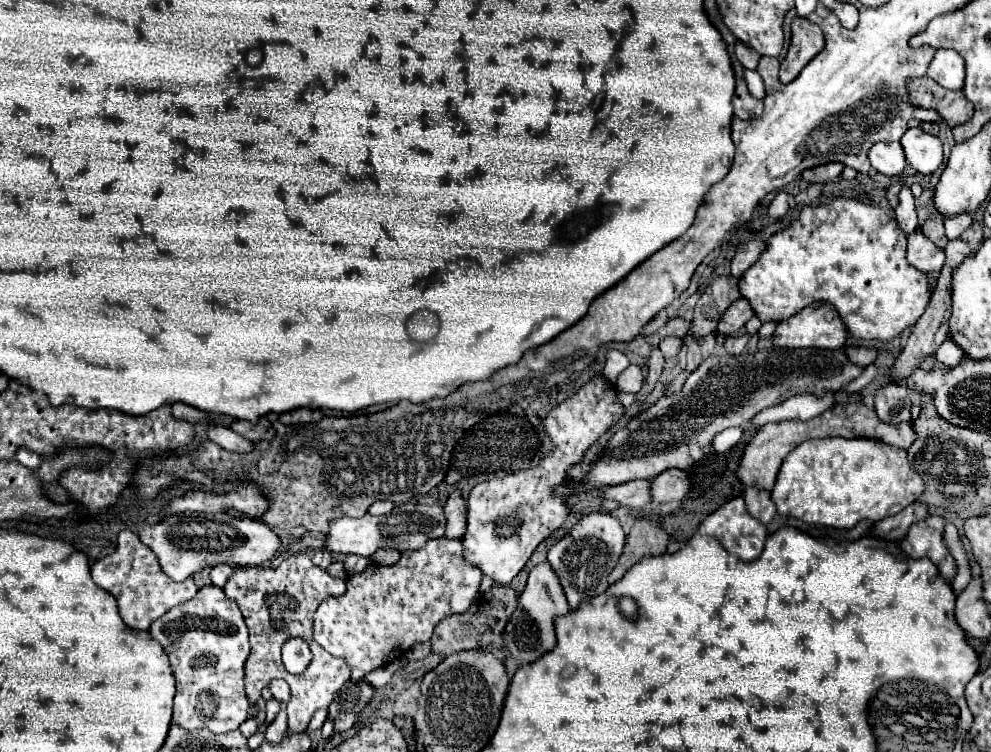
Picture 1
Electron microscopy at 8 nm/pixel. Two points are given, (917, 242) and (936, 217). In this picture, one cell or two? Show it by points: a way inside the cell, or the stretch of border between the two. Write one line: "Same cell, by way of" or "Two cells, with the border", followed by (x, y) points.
Two cells, with the border (919, 229), (927, 237), (929, 237), (929, 239), (932, 240), (932, 242), (934, 242), (934, 244), (936, 244), (938, 248), (944, 249)

